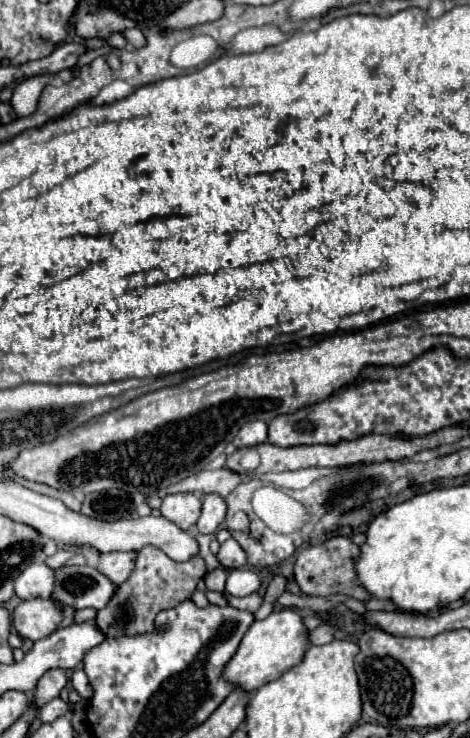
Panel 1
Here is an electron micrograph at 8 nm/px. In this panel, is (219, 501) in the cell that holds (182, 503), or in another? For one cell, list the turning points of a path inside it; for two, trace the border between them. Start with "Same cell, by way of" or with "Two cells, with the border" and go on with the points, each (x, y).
Two cells, with the border (194, 530), (195, 524), (197, 523), (197, 520), (199, 520), (199, 516), (201, 515), (201, 496)

